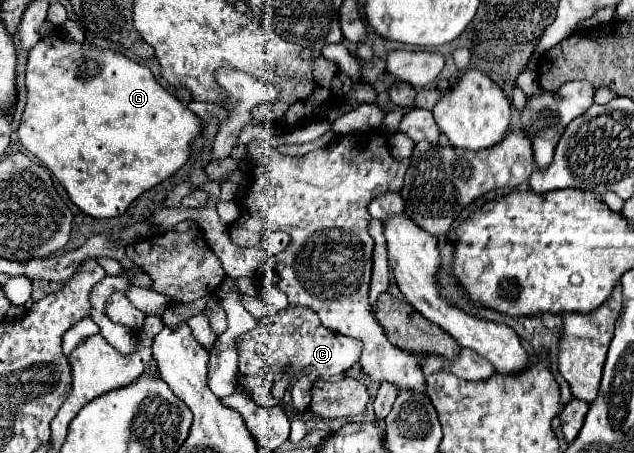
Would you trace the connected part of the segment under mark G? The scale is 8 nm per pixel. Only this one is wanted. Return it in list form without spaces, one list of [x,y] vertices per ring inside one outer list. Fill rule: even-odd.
[[[55,27],[55,31],[47,37],[43,37],[31,51],[29,51],[29,59],[27,59],[27,71],[25,71],[25,85],[27,85],[27,105],[19,123],[19,141],[21,145],[31,151],[57,179],[59,183],[65,187],[65,191],[69,193],[71,201],[87,215],[97,217],[97,219],[109,219],[109,217],[117,217],[121,213],[125,213],[127,205],[131,205],[143,191],[155,187],[157,183],[165,181],[167,177],[171,177],[179,167],[185,165],[185,161],[189,159],[189,149],[191,149],[191,141],[197,137],[197,133],[201,131],[201,123],[197,119],[195,113],[191,113],[177,97],[173,97],[169,91],[165,91],[153,77],[151,69],[145,65],[139,65],[131,59],[127,59],[123,53],[111,51],[111,49],[103,49],[103,47],[95,47],[89,43],[71,43],[61,35],[61,29]]]

